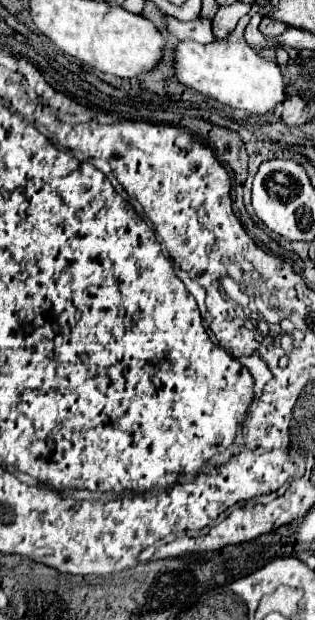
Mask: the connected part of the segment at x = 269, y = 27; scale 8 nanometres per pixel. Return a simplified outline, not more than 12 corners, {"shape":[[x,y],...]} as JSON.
{"shape":[[263,16],[261,32],[269,36],[283,34],[289,26]]}

